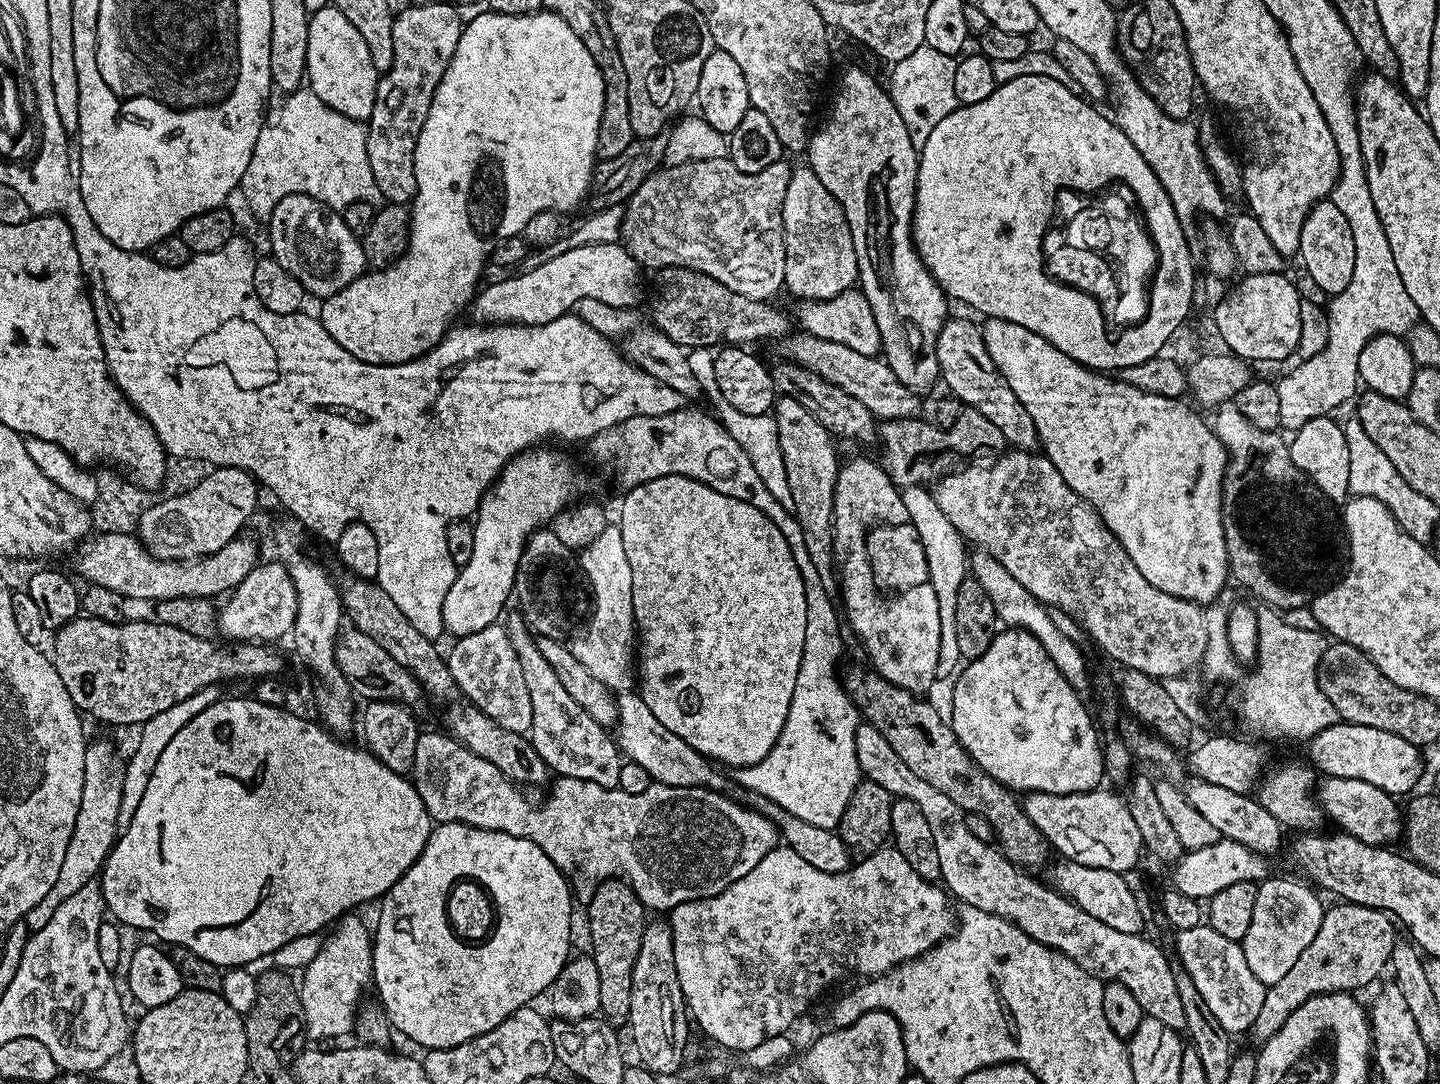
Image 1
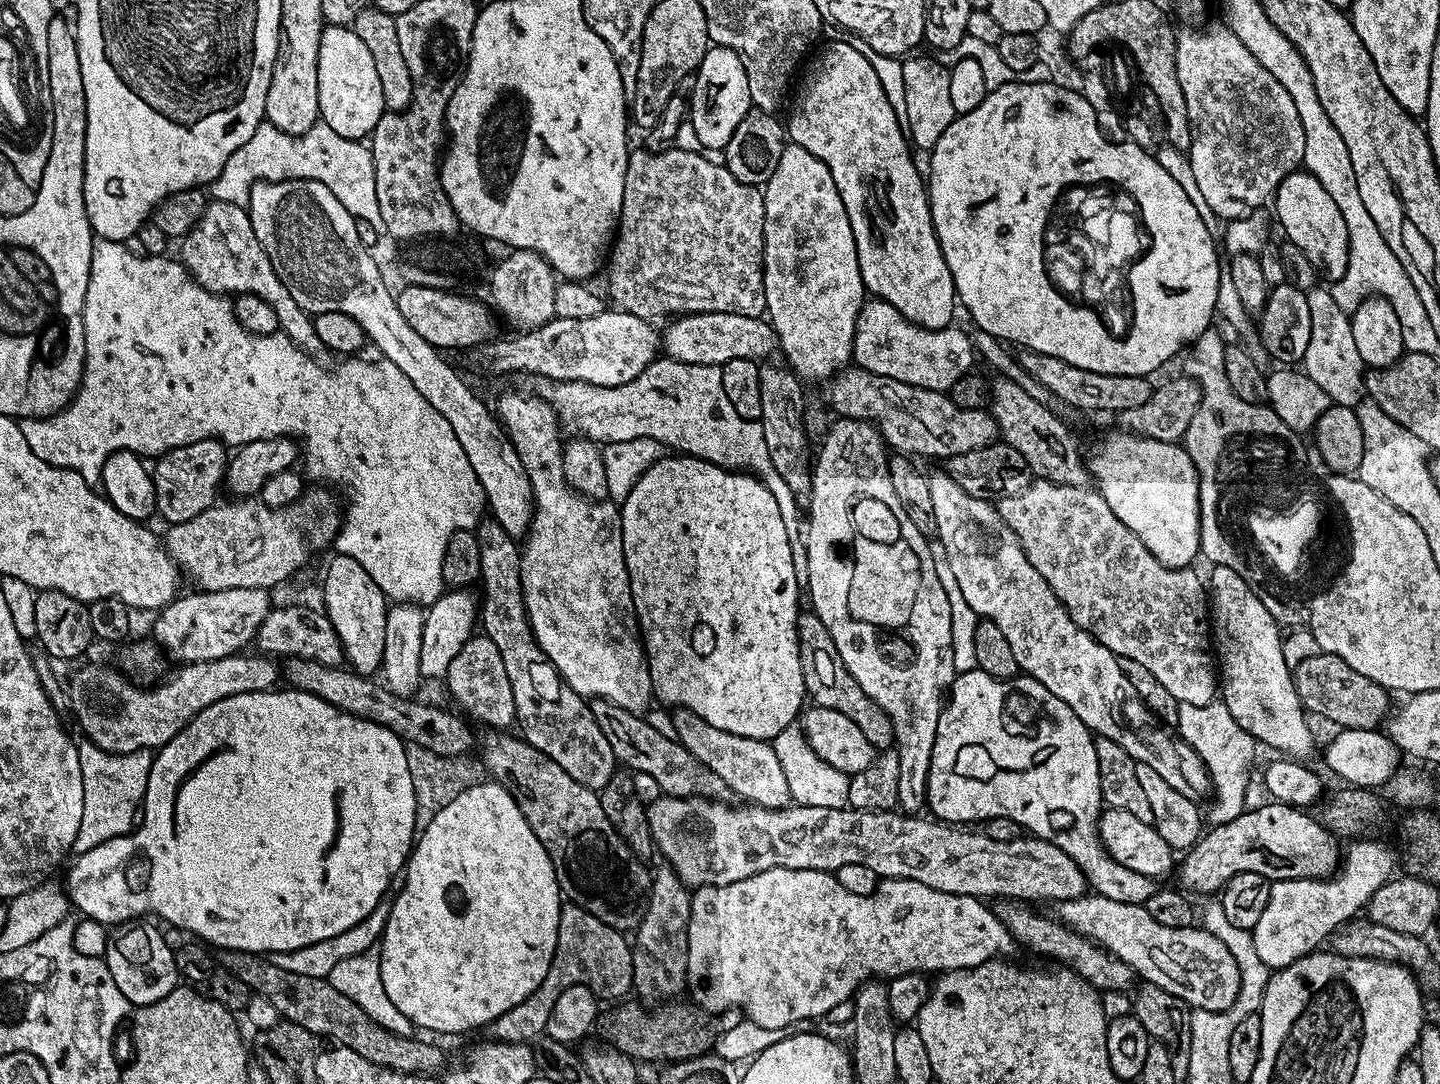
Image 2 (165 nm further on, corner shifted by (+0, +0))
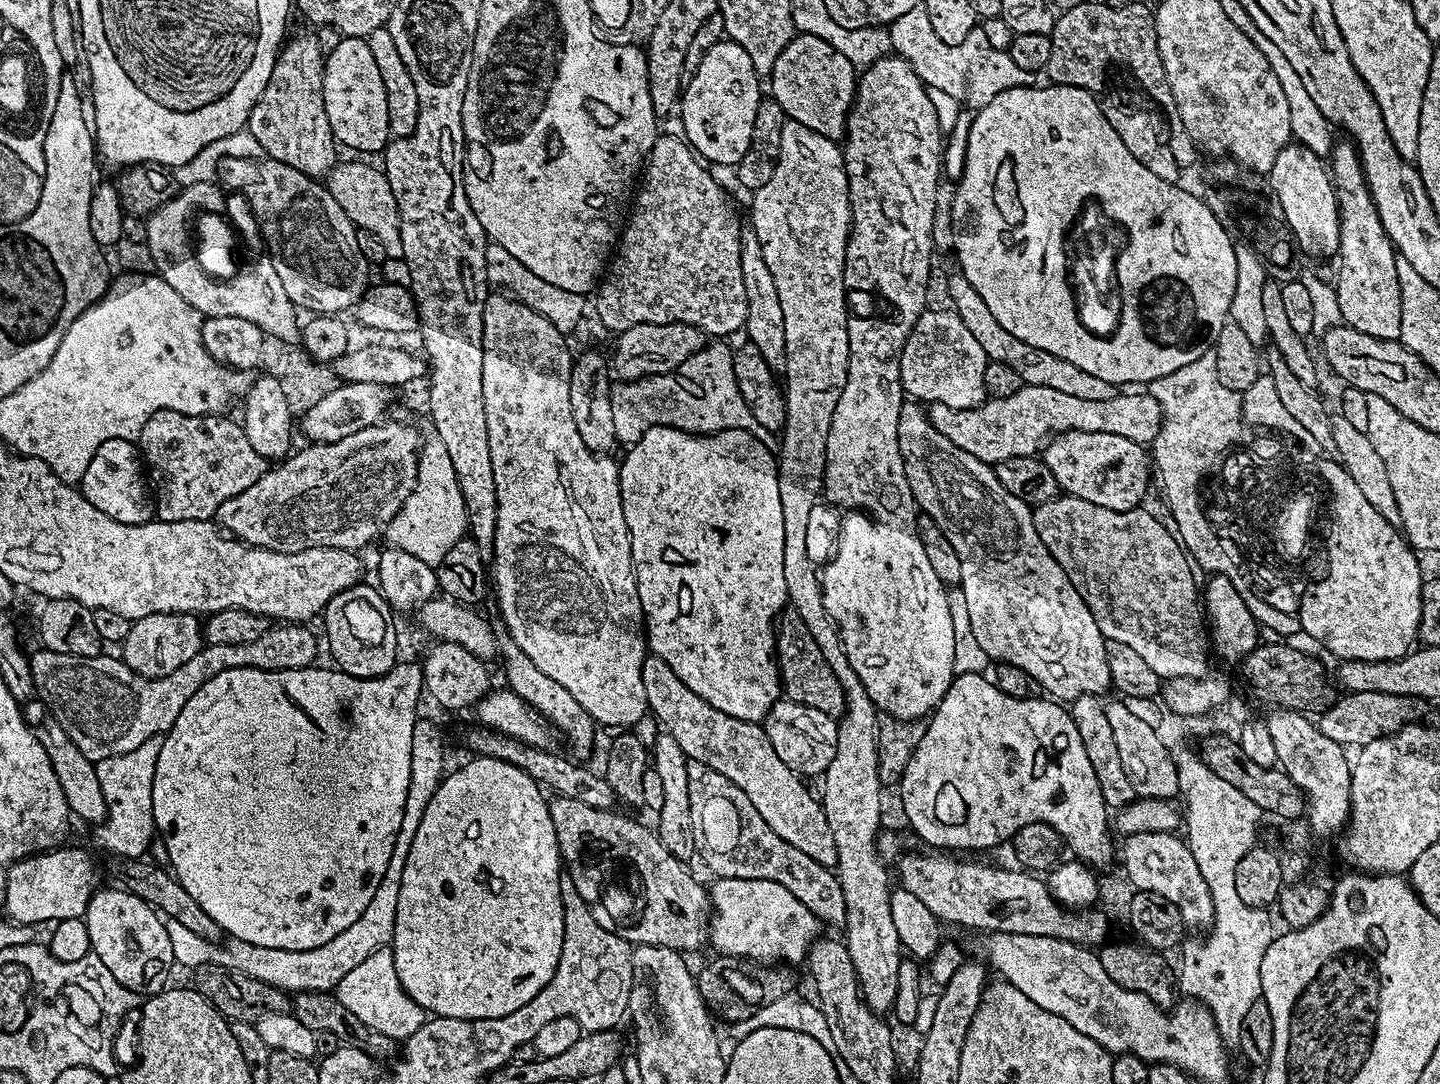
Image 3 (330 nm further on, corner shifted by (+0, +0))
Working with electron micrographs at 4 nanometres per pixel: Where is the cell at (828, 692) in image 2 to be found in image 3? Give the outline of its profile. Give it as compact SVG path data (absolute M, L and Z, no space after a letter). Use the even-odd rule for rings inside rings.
M785 607L778 617L776 630L776 664L780 667L780 683L787 699L810 706L814 710L822 710L822 714L833 718L844 715L844 691L842 682L838 682L838 674L830 670L830 662L822 658L822 650L818 650L806 622L798 615L798 610Z

